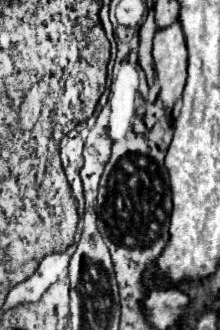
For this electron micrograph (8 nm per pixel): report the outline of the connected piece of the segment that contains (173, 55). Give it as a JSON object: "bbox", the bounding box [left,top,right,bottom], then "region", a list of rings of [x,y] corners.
{"bbox":[154,20,188,110],"region":[[[180,20],[172,22],[156,34],[154,62],[160,84],[158,98],[166,110],[172,110],[176,100],[182,96],[188,68],[188,46]]]}

